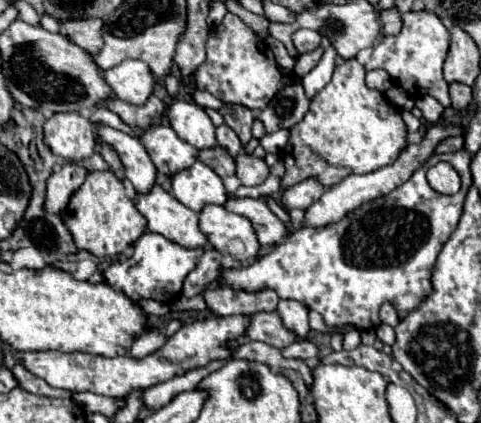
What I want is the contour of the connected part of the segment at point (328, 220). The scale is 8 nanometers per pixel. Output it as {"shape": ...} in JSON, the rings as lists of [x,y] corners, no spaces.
{"shape":[[[435,124],[435,126],[431,126],[431,128],[425,132],[425,136],[423,136],[421,142],[417,142],[417,144],[407,144],[407,146],[401,150],[399,158],[397,158],[393,164],[383,166],[383,168],[379,168],[379,170],[375,170],[375,172],[369,172],[369,174],[361,174],[361,176],[349,174],[349,176],[347,176],[345,180],[341,180],[339,184],[327,188],[325,194],[305,210],[305,220],[299,224],[299,228],[319,228],[319,226],[325,226],[325,224],[333,224],[333,222],[345,218],[349,212],[353,212],[353,208],[359,208],[361,204],[365,204],[365,202],[369,202],[369,200],[375,200],[375,198],[381,198],[381,196],[389,194],[393,188],[405,184],[405,180],[409,180],[409,176],[411,176],[417,168],[421,168],[421,166],[433,156],[433,152],[435,152],[435,148],[437,148],[439,142],[443,142],[443,140],[447,140],[447,138],[451,138],[451,136],[463,136],[463,126],[455,126],[455,124],[447,124],[447,126]]]}

